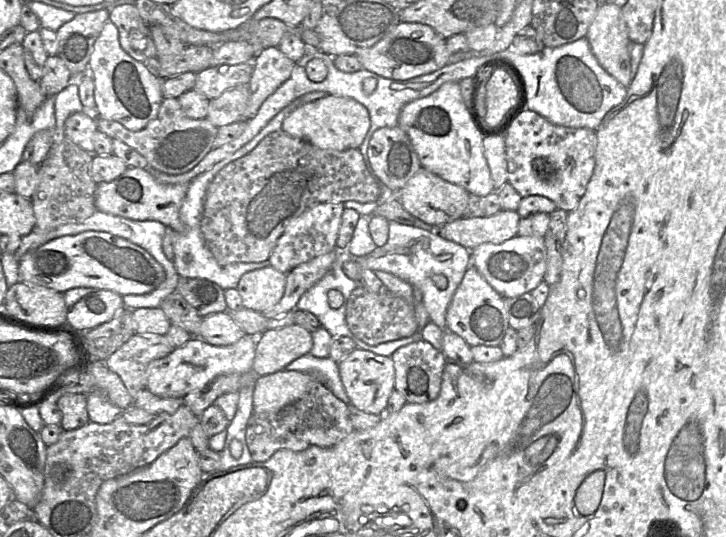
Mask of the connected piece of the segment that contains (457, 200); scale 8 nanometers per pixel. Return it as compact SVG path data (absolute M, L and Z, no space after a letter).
M420 167L406 185L396 193L403 208L414 217L432 226L442 226L463 216L468 204L469 193L439 176Z

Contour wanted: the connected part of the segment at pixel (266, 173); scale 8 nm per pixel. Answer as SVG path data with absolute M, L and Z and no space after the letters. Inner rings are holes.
M280 129L267 135L251 152L216 174L204 199L201 232L206 246L221 265L263 262L268 260L287 225L308 208L322 203L374 202L380 193L380 182L358 148L344 151L320 149Z

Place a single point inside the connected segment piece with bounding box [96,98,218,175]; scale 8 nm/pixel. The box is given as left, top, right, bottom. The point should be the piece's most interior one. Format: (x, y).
(172, 143)

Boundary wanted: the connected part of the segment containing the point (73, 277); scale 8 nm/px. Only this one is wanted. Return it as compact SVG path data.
M85 231L52 239L29 250L19 260L20 282L60 293L76 287L107 289L124 295L141 295L157 289L166 278L163 266L144 248L103 231Z

